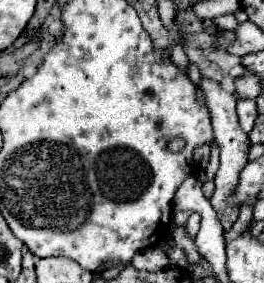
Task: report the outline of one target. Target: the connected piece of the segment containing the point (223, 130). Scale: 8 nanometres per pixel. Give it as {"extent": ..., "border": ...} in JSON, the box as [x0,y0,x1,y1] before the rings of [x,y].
{"extent":[200,77,248,211],"border":[[[200,77],[200,89],[204,91],[204,97],[206,97],[206,105],[208,105],[208,111],[210,111],[210,117],[212,117],[212,127],[214,127],[214,135],[216,135],[216,141],[220,145],[220,169],[216,173],[216,191],[210,199],[212,207],[216,211],[224,209],[226,205],[226,197],[230,193],[234,193],[236,185],[238,185],[238,175],[240,171],[246,167],[248,163],[248,135],[242,131],[240,123],[238,123],[238,115],[236,115],[236,97],[228,91],[224,91],[220,87],[220,83],[212,81],[212,79],[206,79],[206,77]]]}

